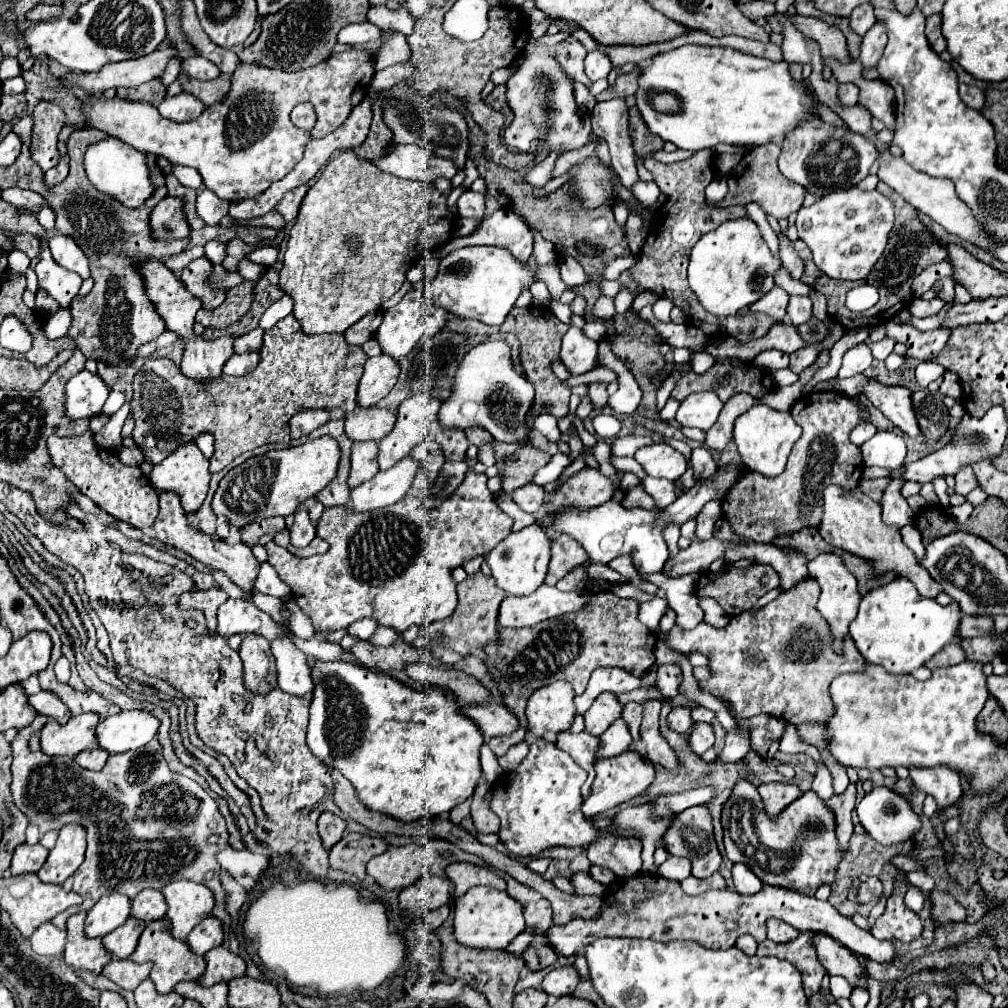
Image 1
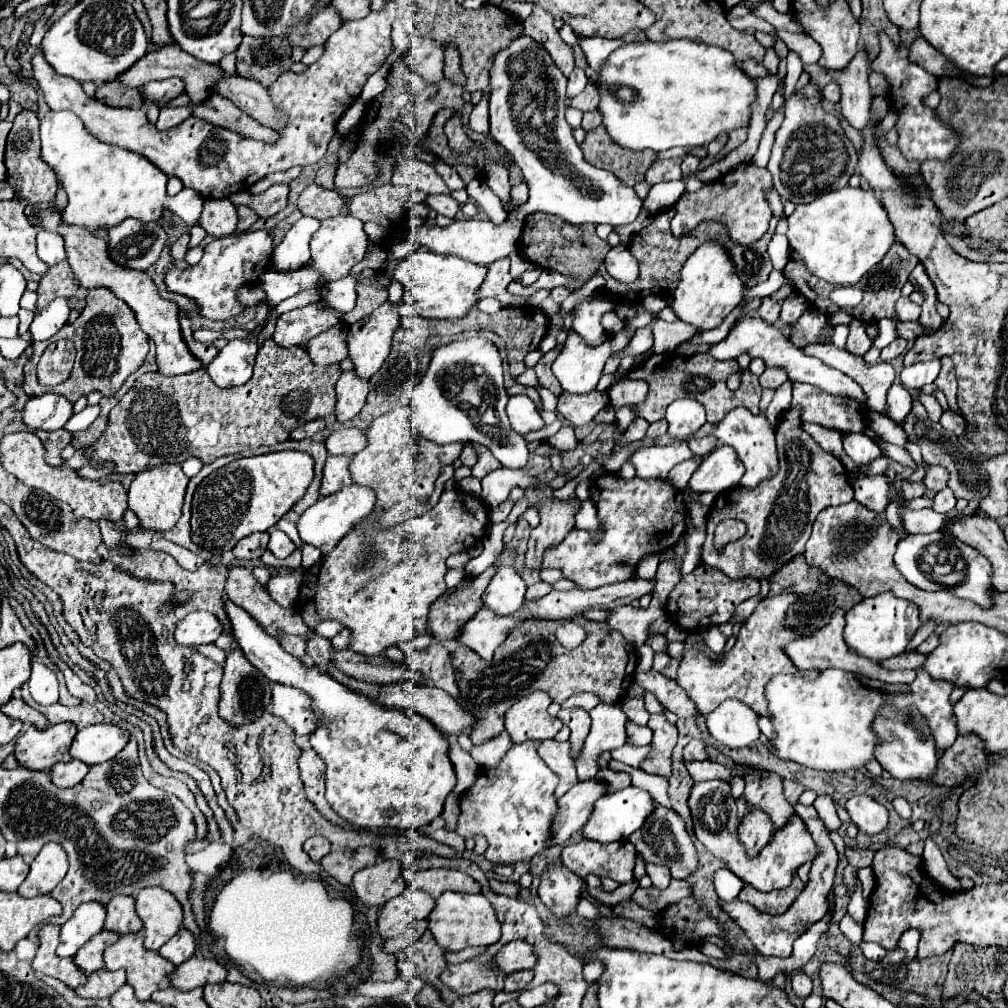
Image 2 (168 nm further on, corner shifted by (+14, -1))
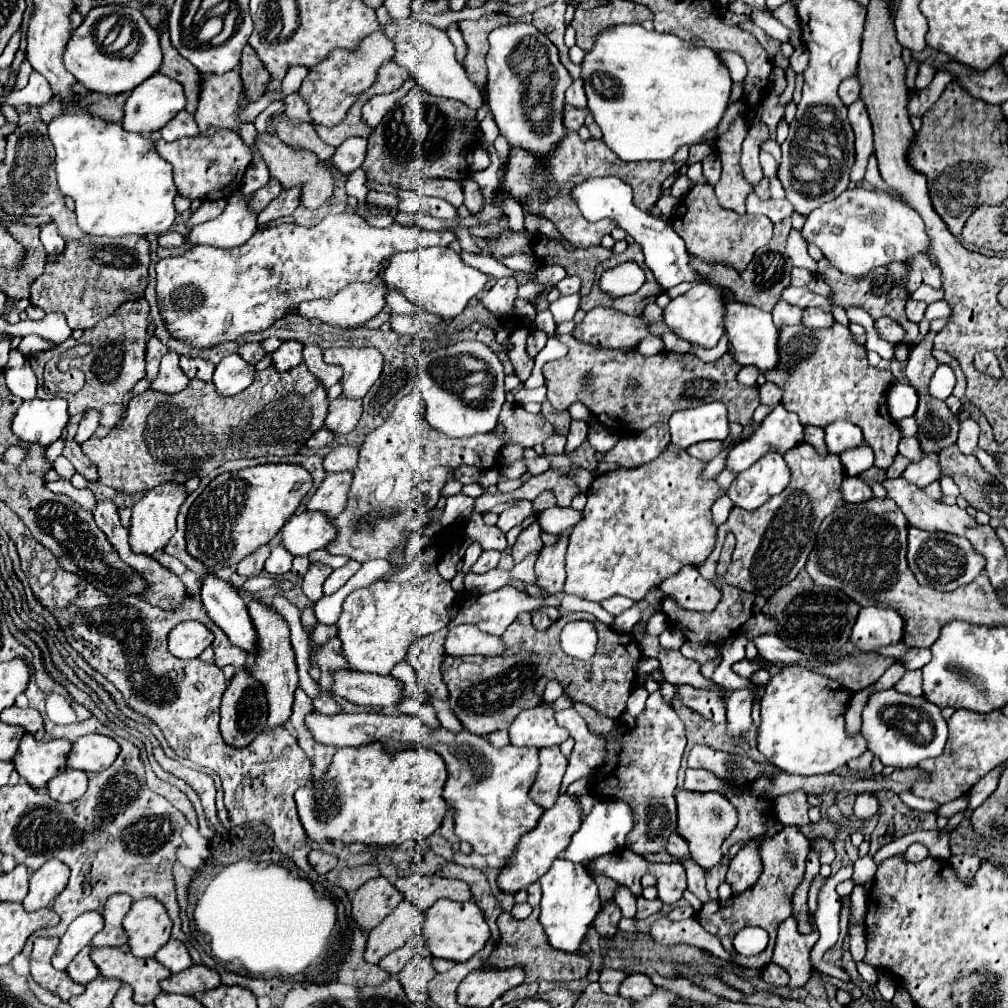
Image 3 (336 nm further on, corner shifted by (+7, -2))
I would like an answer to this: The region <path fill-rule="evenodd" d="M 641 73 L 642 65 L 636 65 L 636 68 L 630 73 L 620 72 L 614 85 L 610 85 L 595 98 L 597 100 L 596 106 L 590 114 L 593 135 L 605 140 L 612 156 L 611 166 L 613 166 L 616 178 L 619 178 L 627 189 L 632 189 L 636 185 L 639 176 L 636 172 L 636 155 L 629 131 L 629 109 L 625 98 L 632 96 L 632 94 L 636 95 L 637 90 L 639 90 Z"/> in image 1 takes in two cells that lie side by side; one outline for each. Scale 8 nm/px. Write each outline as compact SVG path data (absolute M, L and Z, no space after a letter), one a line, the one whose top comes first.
M636 65L636 68L630 73L619 73L614 85L610 85L595 99L597 101L608 101L614 98L627 98L636 95L639 90L639 79L642 73L642 65Z
M624 98L597 101L591 114L593 135L604 139L612 156L616 178L627 189L638 181L635 163L635 149L629 131L629 109Z

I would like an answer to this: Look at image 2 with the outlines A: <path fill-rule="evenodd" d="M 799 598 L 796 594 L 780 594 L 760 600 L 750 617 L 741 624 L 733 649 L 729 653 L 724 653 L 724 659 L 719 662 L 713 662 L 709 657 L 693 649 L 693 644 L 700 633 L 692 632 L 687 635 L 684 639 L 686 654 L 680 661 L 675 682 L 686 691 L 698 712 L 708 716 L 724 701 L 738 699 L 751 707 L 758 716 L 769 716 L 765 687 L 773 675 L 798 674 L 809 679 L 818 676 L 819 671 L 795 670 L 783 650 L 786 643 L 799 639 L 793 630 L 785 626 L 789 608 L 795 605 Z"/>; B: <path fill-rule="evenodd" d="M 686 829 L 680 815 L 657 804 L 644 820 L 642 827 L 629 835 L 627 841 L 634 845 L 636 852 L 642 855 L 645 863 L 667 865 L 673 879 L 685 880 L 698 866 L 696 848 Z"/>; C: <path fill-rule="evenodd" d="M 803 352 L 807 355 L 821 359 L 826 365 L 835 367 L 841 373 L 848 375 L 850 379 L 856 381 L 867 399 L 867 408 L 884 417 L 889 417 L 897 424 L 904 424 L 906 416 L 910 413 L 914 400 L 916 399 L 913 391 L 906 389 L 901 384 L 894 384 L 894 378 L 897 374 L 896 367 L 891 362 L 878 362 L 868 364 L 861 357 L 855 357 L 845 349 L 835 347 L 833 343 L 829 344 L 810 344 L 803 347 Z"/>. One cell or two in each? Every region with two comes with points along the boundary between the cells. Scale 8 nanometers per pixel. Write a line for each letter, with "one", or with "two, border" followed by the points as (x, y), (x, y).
A: one
B: one
C: two, border (893, 384), (889, 387), (886, 394), (886, 411), (888, 416)

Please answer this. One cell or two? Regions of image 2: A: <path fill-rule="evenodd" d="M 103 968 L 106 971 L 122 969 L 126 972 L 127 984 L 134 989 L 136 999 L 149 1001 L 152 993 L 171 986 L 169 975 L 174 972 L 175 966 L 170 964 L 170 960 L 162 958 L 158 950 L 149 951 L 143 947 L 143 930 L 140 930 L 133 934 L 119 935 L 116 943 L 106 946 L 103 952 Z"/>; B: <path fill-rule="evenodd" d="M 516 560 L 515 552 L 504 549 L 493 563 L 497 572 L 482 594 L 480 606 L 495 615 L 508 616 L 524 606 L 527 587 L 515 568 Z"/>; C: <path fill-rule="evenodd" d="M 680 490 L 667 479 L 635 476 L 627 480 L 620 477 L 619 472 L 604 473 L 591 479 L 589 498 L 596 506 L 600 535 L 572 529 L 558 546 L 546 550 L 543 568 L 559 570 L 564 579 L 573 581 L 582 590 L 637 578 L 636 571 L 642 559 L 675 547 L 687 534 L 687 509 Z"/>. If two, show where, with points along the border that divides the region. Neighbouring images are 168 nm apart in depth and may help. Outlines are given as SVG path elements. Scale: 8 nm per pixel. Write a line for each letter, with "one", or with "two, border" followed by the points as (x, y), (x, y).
A: one
B: one
C: one

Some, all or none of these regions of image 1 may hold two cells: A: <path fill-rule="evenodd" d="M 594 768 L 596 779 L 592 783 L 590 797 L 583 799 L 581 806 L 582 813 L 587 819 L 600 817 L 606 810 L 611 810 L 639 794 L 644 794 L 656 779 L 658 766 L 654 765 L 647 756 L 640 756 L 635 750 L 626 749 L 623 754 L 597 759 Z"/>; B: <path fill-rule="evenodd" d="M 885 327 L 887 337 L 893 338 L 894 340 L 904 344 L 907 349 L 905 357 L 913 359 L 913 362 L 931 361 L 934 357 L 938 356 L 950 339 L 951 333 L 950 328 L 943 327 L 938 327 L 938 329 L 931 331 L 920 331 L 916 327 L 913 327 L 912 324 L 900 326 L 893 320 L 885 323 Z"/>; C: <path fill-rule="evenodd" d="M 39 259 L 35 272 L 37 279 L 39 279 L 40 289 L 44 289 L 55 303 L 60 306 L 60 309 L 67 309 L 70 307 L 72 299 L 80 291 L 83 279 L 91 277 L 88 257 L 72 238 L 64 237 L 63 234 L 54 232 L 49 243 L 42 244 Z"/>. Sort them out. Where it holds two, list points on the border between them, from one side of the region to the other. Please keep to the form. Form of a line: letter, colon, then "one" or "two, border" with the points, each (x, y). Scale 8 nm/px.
A: one
B: one
C: two, border (48, 244), (51, 258), (57, 264), (65, 269), (74, 271), (83, 278)

